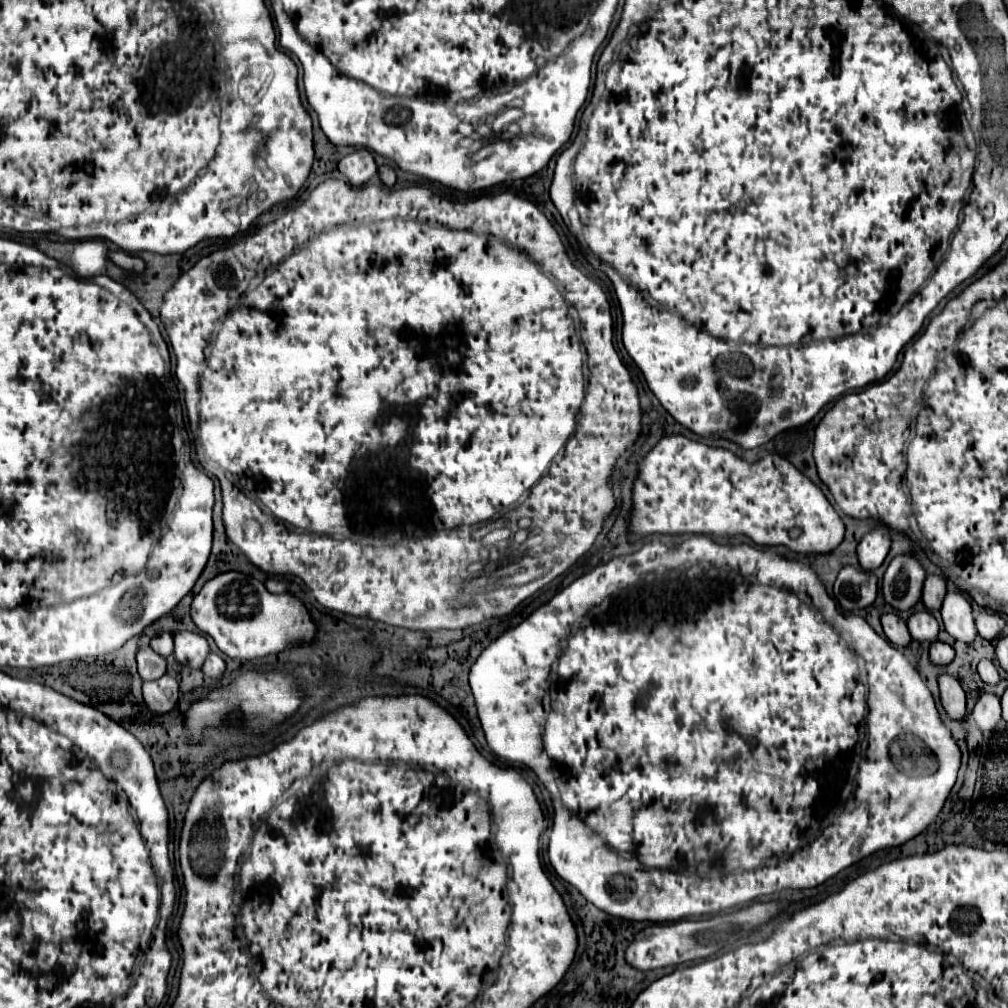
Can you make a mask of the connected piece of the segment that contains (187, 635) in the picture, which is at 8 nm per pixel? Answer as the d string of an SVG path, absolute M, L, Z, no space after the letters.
M177 632L175 634L175 658L191 668L201 668L209 654L207 640L197 632Z

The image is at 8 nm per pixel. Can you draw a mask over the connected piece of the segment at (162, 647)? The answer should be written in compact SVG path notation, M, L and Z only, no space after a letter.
M163 632L163 634L155 636L155 638L151 640L151 648L153 648L159 656L163 656L163 658L171 656L171 654L173 654L173 636L171 636L169 632Z

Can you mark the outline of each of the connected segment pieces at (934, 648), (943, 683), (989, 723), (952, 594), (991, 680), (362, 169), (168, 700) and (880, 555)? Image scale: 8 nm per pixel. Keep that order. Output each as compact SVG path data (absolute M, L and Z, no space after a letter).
M935 640L935 642L931 642L929 658L931 658L931 662L933 662L935 666L943 668L943 666L947 666L947 664L953 662L953 658L955 658L955 650L953 650L949 644Z
M943 674L939 678L939 688L941 688L941 706L949 716L949 720L963 722L967 718L967 706L965 706L965 692L959 680L949 674Z
M983 694L975 704L971 716L981 732L995 730L1001 720L1001 700L995 694Z
M949 590L945 600L943 600L943 608L941 608L941 616L943 616L943 624L945 630L961 642L973 642L977 636L977 628L975 628L975 620L971 614L971 602L959 592L959 590Z
M981 660L979 666L977 666L977 672L979 672L981 680L983 680L987 686L997 686L997 684L999 684L999 672L997 672L997 668L993 666L991 660Z
M361 148L339 162L339 172L347 176L353 186L363 186L377 174L377 164L373 156L365 148Z
M165 674L159 680L145 682L143 684L143 698L145 698L147 708L155 716L163 716L163 714L171 712L177 706L177 700L179 700L177 680L171 678L169 674Z
M885 526L869 530L857 544L857 558L861 568L867 572L879 568L887 558L889 546L891 546L891 536Z

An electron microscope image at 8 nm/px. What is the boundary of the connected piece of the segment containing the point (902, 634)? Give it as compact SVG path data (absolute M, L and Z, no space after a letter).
M887 612L881 616L881 624L883 624L883 632L885 636L895 644L895 646L909 646L911 644L911 636L907 630L907 624L895 614L895 612Z

